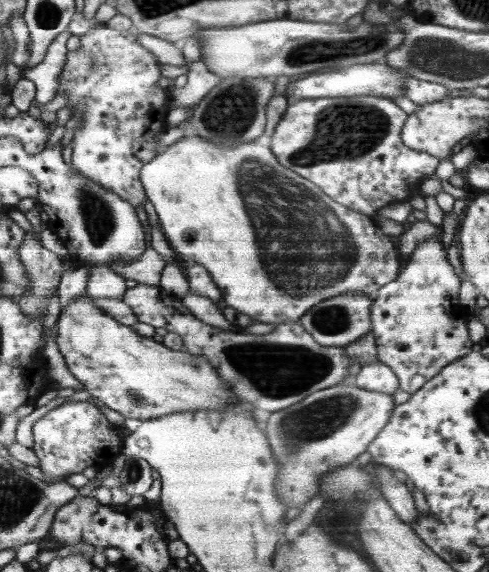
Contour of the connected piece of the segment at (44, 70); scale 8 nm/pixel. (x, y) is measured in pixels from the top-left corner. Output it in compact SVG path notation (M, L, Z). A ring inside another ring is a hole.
M70 31L58 33L47 47L43 61L23 72L23 77L30 79L35 84L35 104L44 105L55 97L58 88L58 77L68 54L66 43L70 35Z

